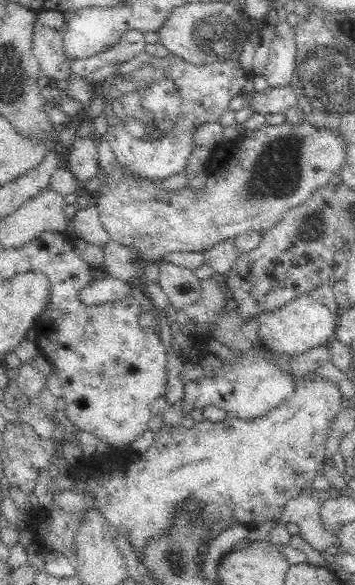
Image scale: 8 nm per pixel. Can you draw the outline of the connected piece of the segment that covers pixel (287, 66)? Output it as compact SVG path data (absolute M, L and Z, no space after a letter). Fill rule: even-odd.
M276 21L272 27L276 37L272 41L272 49L261 75L270 88L279 88L291 83L298 48L295 43L295 27L288 25L286 21Z

